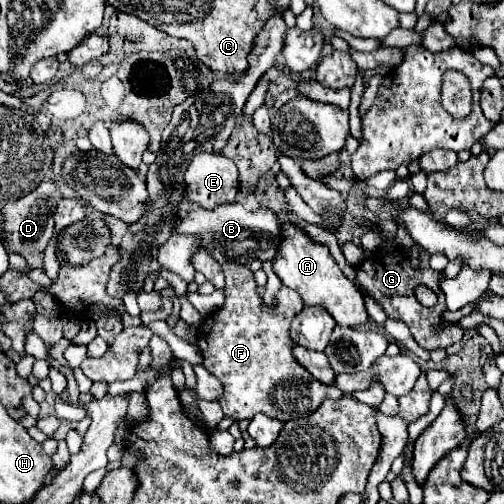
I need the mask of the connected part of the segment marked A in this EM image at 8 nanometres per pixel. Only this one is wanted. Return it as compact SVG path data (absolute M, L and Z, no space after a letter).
M285 223L283 227L285 241L281 241L277 257L273 259L273 271L279 275L285 287L295 289L305 305L319 305L323 307L335 321L337 325L345 327L359 327L369 321L369 313L365 309L365 299L361 291L349 281L343 271L337 267L335 259L331 257L329 249L325 245L313 243L305 231L299 227Z

